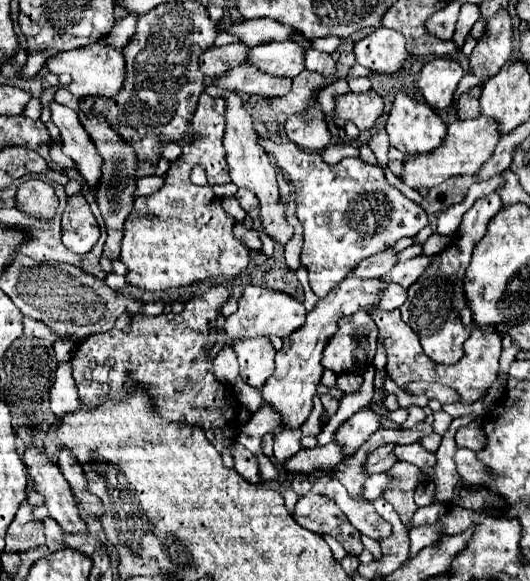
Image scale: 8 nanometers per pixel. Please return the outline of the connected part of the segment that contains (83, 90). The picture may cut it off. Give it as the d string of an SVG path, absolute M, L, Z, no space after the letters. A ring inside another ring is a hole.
M93 43L87 47L79 47L73 51L63 51L57 53L55 57L47 59L47 69L55 75L61 73L69 73L73 77L73 83L67 87L73 95L77 97L115 97L123 85L123 75L125 75L125 63L123 63L123 55L119 49L115 47L103 47L103 43Z

